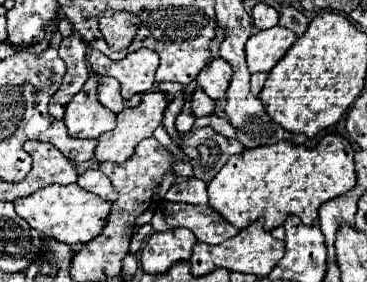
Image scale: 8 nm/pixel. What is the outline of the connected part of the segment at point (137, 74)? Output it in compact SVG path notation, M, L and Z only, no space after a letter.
M92 49L88 61L94 73L110 75L120 81L122 97L132 97L134 93L146 93L152 89L160 59L150 49L138 49L134 53L128 53L120 61L112 61L104 53Z

